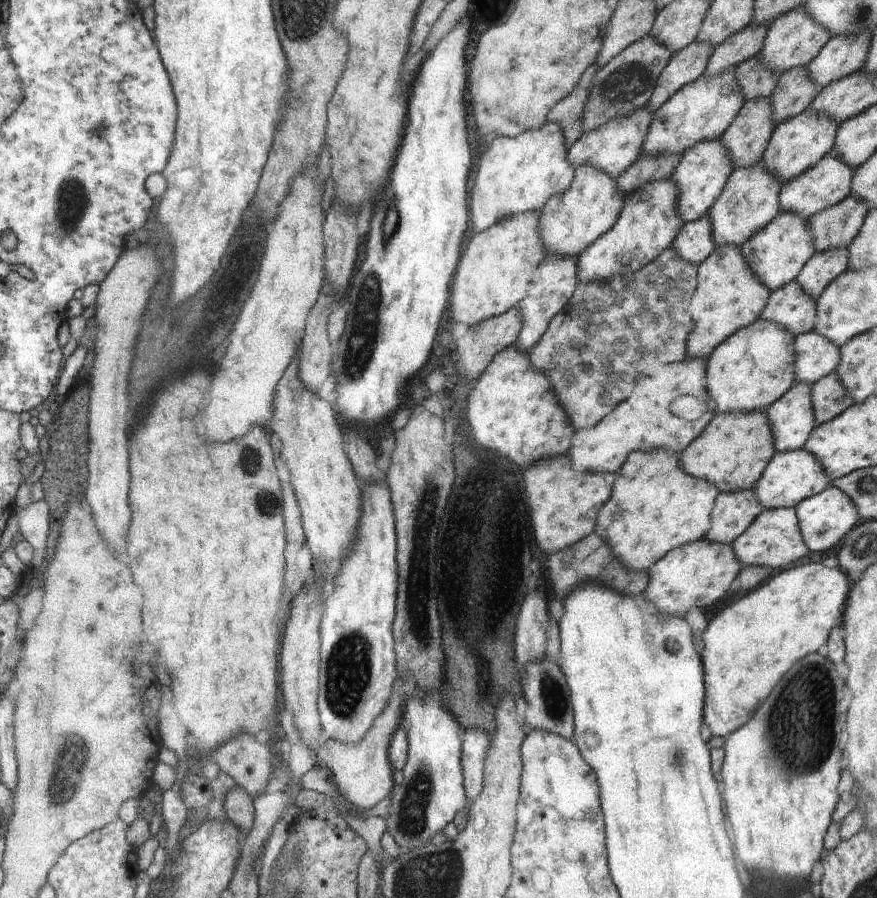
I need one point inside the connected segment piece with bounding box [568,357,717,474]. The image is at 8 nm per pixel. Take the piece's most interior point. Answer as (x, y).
(643, 422)

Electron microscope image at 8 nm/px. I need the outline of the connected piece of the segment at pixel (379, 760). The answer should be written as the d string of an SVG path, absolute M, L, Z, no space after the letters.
M398 674L384 710L376 716L372 726L366 731L360 742L344 744L329 738L325 744L316 750L317 764L326 770L329 780L336 786L339 794L342 794L348 804L362 807L364 810L373 807L389 796L395 784L387 750L391 736L402 721L400 702L404 702L404 700L396 691L397 678Z

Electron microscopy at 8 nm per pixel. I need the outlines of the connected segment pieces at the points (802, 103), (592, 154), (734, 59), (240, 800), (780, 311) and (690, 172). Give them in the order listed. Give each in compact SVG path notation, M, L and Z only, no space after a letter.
M806 65L782 73L769 96L775 124L808 109L820 91L821 86L809 77Z
M648 106L632 111L624 118L612 119L606 126L596 127L594 131L582 133L567 150L567 160L578 167L590 163L606 171L612 178L617 178L641 154L644 141L654 122L654 112Z
M770 23L750 24L723 40L714 49L704 75L736 68L742 61L758 56L763 49Z
M236 785L229 790L225 800L225 810L228 818L234 821L245 834L254 827L254 800L244 787Z
M796 280L770 293L761 317L789 330L794 336L812 331L817 321L817 301Z
M720 138L703 140L682 152L680 162L673 170L671 178L679 188L679 215L684 223L700 219L711 210L715 200L722 194L733 170L731 153Z

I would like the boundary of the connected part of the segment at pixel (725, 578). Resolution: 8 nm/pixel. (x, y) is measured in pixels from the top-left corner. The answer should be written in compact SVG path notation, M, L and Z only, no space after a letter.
M698 539L694 543L683 544L682 547L668 551L648 570L650 586L643 592L644 598L651 600L669 617L684 617L690 608L704 610L704 606L710 606L710 602L718 602L738 576L740 566L742 563L736 556L732 543Z

